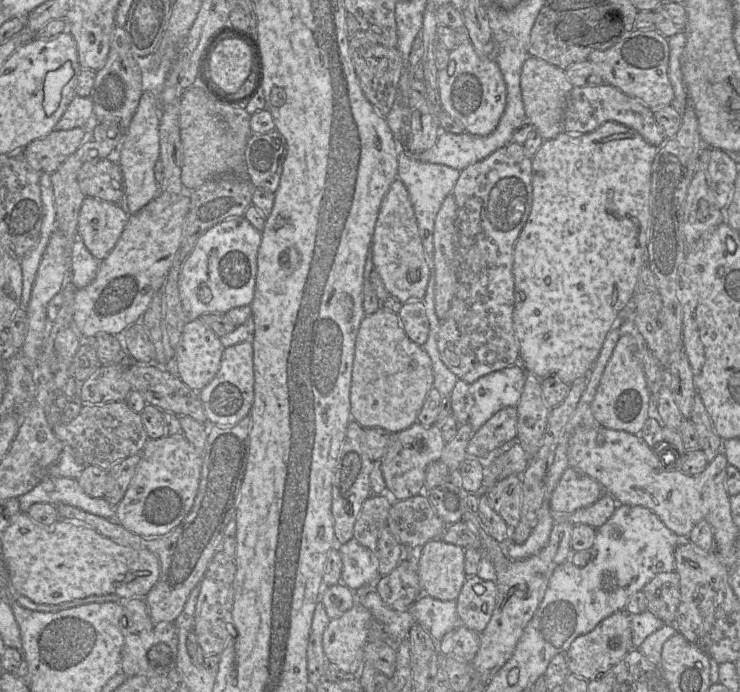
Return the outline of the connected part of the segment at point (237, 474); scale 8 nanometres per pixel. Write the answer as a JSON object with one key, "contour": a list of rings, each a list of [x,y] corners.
{"contour":[[[249,414],[233,426],[209,426],[200,481],[193,506],[183,521],[167,535],[143,537],[127,530],[116,520],[110,520],[68,504],[55,505],[59,519],[93,528],[102,536],[120,545],[146,549],[158,557],[159,579],[145,596],[155,624],[176,620],[191,591],[201,582],[210,561],[219,550],[226,525],[231,520],[235,520],[239,492],[249,457],[250,430]]]}

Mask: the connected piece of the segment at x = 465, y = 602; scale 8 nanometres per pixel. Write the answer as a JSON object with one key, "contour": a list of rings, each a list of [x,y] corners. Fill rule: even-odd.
{"contour":[[[478,575],[468,576],[456,599],[459,622],[477,633],[488,625],[497,603],[496,582],[483,580]],[[474,585],[484,587],[482,594],[474,591]]]}

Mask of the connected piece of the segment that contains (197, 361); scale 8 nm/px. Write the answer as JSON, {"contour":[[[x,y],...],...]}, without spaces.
{"contour":[[[201,318],[187,320],[175,348],[175,372],[192,390],[199,392],[217,374],[224,346]]]}

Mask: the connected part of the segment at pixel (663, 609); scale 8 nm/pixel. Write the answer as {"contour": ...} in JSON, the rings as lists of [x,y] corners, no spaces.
{"contour":[[[673,570],[655,575],[642,589],[647,600],[647,611],[663,624],[674,624],[680,602],[679,576]]]}

